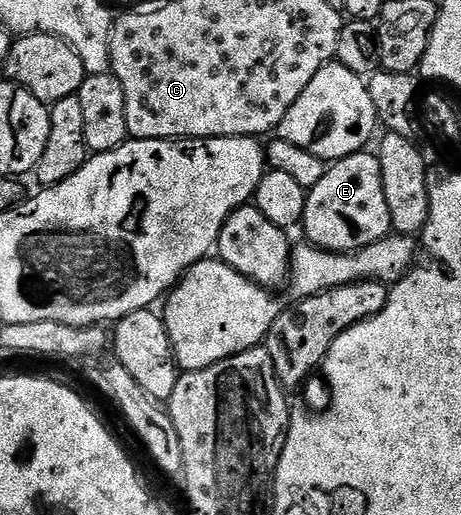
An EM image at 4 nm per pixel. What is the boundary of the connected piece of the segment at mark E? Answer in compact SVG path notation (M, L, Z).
M373 152L353 153L333 162L326 174L306 194L306 210L300 222L306 228L305 240L320 249L331 249L334 253L353 253L365 245L382 241L392 233L392 215L388 211L388 199L384 195L382 168Z

